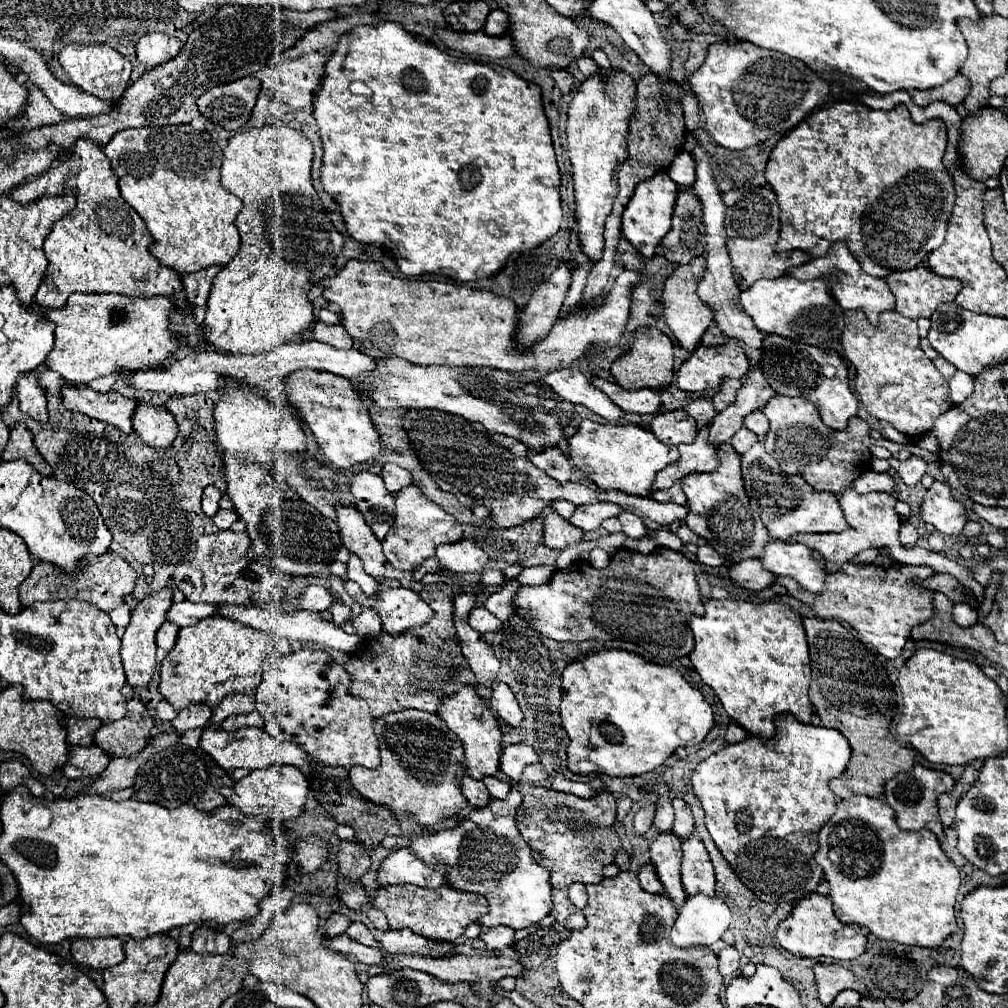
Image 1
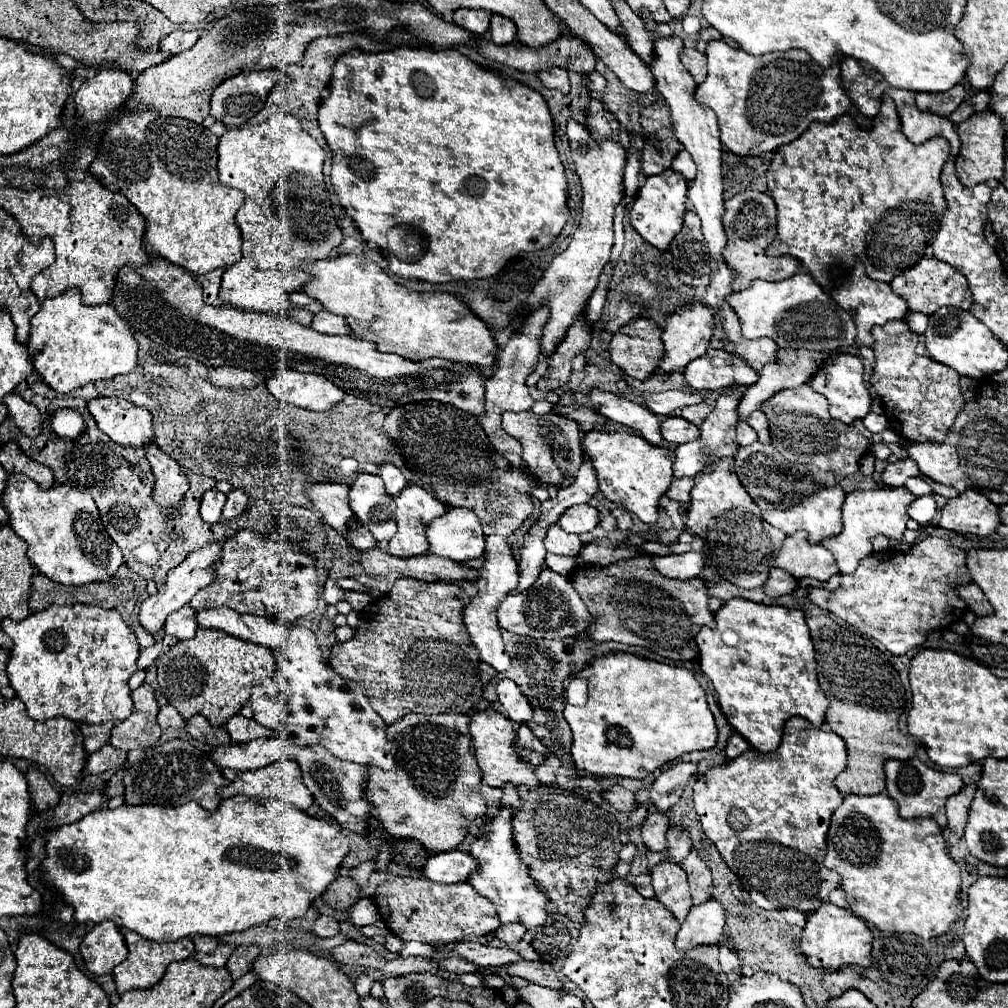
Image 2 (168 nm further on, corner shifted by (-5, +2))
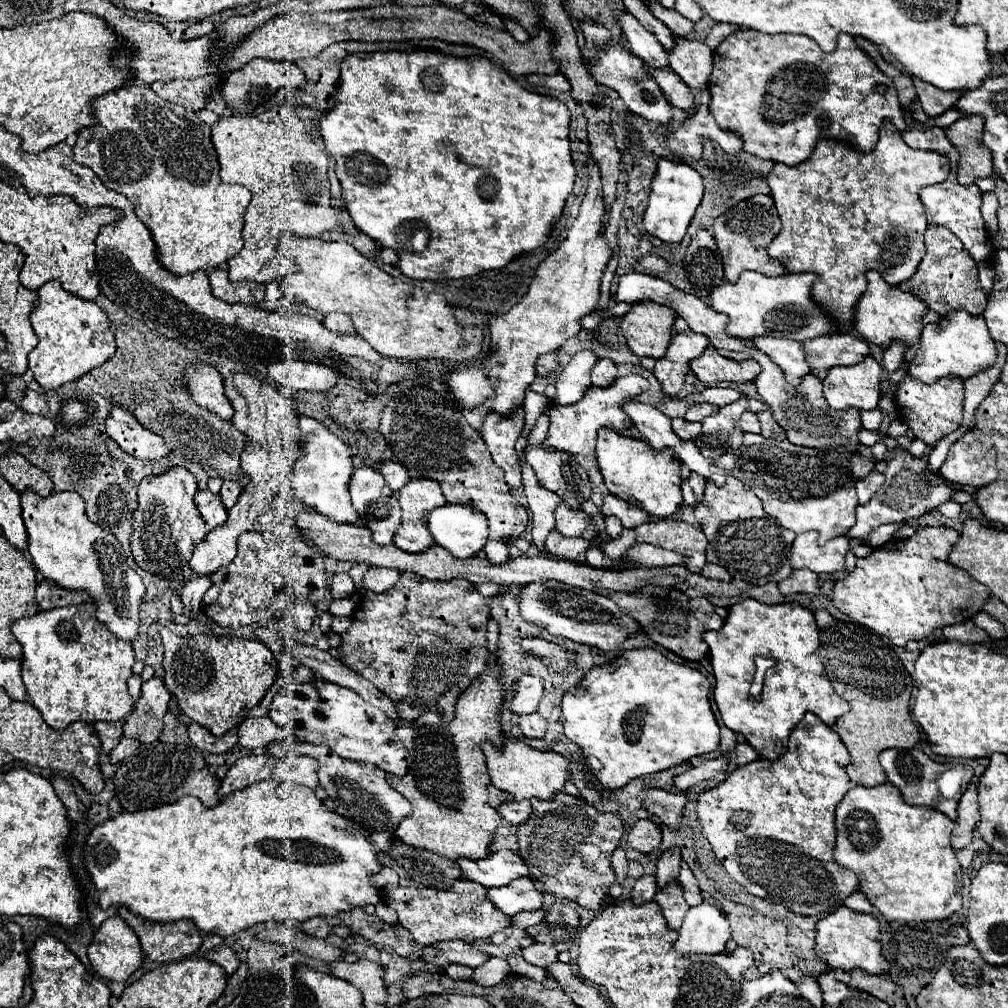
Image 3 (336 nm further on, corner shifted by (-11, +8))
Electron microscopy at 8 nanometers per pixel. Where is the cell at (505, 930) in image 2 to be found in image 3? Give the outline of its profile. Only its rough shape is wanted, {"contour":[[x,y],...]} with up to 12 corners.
{"contour":[[544,910],[520,912],[512,916],[518,928],[536,926],[544,920]]}

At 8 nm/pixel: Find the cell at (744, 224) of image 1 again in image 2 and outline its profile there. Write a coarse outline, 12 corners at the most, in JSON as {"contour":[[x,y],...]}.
{"contour":[[758,190],[726,200],[734,288],[790,278],[794,256],[768,256],[776,202]]}

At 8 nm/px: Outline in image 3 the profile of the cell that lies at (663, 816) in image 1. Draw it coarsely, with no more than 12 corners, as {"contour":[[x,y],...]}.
{"contour":[[638,820],[628,834],[628,846],[642,854],[662,842],[660,828]]}

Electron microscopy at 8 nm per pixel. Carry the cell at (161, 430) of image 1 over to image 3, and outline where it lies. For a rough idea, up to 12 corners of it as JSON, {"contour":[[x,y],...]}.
{"contour":[[186,468],[140,482],[130,550],[166,580],[204,540]]}

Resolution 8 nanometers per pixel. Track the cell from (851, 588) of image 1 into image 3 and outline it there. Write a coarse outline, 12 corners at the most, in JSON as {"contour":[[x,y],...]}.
{"contour":[[922,526],[856,560],[834,606],[896,646],[972,620],[984,584]]}

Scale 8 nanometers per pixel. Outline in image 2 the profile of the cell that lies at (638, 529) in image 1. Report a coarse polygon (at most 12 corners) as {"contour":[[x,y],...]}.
{"contour":[[624,506],[612,510],[620,530],[632,530],[634,522]]}

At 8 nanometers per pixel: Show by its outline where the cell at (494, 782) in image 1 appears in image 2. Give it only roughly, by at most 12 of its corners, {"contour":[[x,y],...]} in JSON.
{"contour":[[502,786],[502,804],[512,806],[512,814],[520,808],[516,786]]}

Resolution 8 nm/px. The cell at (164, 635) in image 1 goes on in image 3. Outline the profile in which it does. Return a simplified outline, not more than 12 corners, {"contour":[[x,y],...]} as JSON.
{"contour":[[192,576],[182,592],[182,604],[202,608],[202,596],[212,586],[210,576]]}

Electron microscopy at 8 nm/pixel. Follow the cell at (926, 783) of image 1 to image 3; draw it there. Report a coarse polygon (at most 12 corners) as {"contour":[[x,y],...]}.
{"contour":[[920,748],[880,752],[906,804],[956,820],[958,798],[936,786],[942,764]]}

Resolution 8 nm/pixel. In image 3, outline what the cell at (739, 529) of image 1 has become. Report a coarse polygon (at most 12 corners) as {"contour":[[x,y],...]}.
{"contour":[[732,474],[694,514],[708,562],[760,586],[792,574],[796,534]]}

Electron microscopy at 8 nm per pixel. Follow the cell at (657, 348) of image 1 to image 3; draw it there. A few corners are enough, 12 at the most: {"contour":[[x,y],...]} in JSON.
{"contour":[[652,300],[622,316],[628,348],[660,358],[670,344],[676,312]]}

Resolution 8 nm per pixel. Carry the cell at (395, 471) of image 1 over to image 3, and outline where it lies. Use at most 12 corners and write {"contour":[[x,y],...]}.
{"contour":[[384,460],[380,474],[392,490],[400,490],[410,480],[400,462]]}

